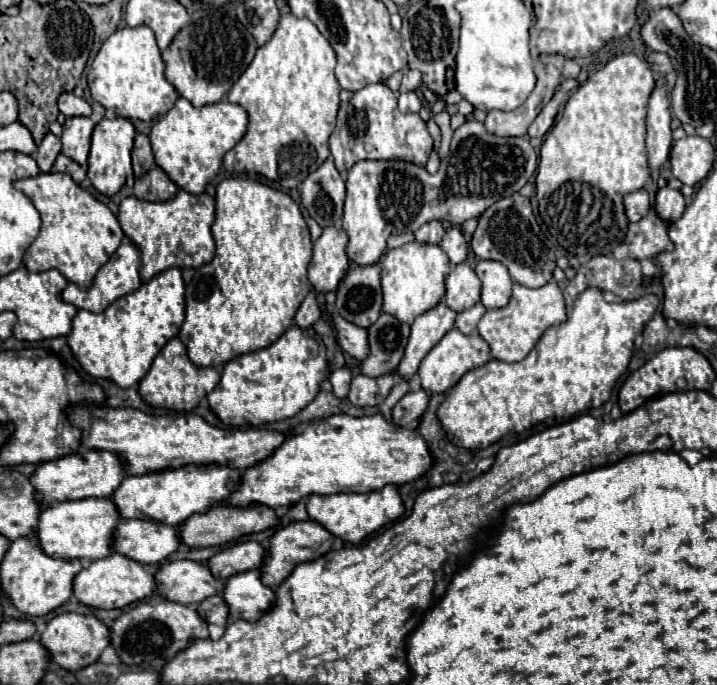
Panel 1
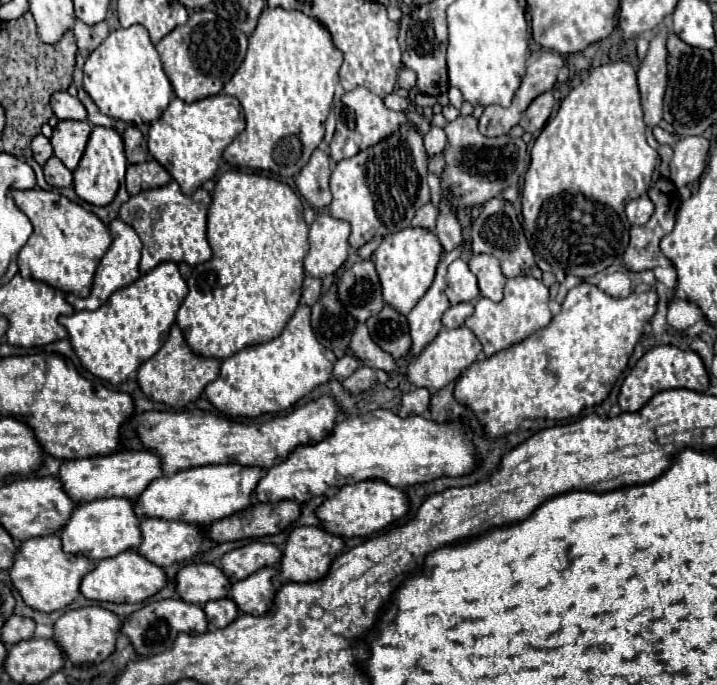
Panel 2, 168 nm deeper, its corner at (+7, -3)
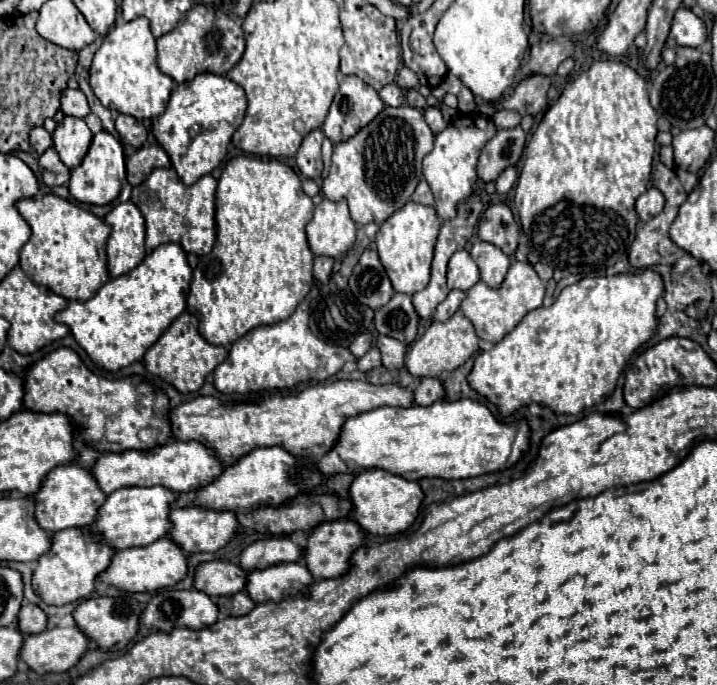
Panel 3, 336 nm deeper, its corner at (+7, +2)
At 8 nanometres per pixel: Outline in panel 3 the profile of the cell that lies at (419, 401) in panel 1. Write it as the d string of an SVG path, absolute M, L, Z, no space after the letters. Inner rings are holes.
M422 378L414 390L414 402L418 406L430 406L442 396L444 396L444 388L438 378Z

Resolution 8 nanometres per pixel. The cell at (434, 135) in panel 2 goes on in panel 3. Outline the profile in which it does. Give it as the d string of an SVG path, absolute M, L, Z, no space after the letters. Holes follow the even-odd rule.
M426 108L424 116L426 116L426 124L430 126L430 130L432 130L434 134L442 132L442 130L448 126L448 124L446 124L446 120L442 118L442 114L440 114L440 110L438 110L438 108Z

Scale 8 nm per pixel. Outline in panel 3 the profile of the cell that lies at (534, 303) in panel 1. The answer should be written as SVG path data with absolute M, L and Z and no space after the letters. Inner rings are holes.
M516 262L510 266L504 284L494 290L488 288L484 282L478 282L476 286L472 286L466 292L466 298L460 306L460 310L464 312L464 316L474 324L476 334L486 340L486 342L500 342L530 310L540 308L544 300L544 282L540 280L540 276L536 274L536 270L530 264L524 262Z

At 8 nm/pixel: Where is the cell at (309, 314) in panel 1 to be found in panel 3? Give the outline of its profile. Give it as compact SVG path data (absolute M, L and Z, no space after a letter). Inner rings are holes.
M324 256L314 258L314 280L318 280L320 284L326 284L330 280L332 264L334 264L332 258L324 258Z

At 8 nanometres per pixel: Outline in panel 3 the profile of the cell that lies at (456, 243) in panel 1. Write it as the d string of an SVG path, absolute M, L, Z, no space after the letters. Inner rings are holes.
M476 112L476 120L472 116L460 116L454 122L448 124L446 130L442 130L434 140L434 150L424 158L422 170L424 178L430 184L434 198L436 198L436 212L442 222L452 220L456 216L456 206L468 200L472 194L472 184L478 180L476 176L476 160L486 144L496 134L496 126L490 118Z

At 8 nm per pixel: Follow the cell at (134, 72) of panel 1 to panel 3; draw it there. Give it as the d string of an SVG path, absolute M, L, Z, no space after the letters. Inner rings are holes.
M146 18L114 26L96 50L90 66L90 86L96 98L110 110L134 116L136 120L156 118L166 110L174 80L160 72L156 62L156 38Z

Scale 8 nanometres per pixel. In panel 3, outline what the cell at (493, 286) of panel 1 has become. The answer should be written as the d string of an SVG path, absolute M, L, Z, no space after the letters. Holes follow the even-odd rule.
M476 242L470 254L480 270L480 280L486 282L490 288L500 288L510 268L510 258L490 242Z

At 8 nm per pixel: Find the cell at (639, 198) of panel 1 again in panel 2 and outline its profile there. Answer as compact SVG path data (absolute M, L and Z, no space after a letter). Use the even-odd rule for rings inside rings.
M646 195L626 205L626 215L630 225L644 225L652 217L652 213L654 213L654 203Z

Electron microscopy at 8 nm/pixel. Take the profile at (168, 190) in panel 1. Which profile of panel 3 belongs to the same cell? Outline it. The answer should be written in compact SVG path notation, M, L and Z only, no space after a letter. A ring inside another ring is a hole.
M158 144L148 146L148 148L140 148L126 160L128 182L132 186L138 186L142 180L146 180L152 174L152 170L170 168L170 166L172 164L170 164L168 154Z

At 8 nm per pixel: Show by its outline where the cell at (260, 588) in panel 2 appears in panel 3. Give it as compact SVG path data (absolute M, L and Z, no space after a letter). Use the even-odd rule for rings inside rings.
M302 562L274 564L270 568L250 572L246 582L246 592L256 604L280 602L282 598L306 592L306 586L310 582L312 576Z

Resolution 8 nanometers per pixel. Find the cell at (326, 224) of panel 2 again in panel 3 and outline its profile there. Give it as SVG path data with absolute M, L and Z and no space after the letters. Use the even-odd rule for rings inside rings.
M324 198L306 226L306 236L314 256L340 258L346 254L356 240L356 224L350 218L346 200L332 202Z

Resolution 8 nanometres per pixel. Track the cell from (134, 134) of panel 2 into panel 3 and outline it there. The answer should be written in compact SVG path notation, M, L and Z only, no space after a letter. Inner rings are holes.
M120 114L120 116L116 118L116 130L118 130L118 134L120 134L120 140L122 140L126 146L134 148L134 150L142 148L144 142L146 142L146 136L148 136L148 132L146 132L146 128L142 126L142 122L138 122L136 118L126 116L126 114Z

